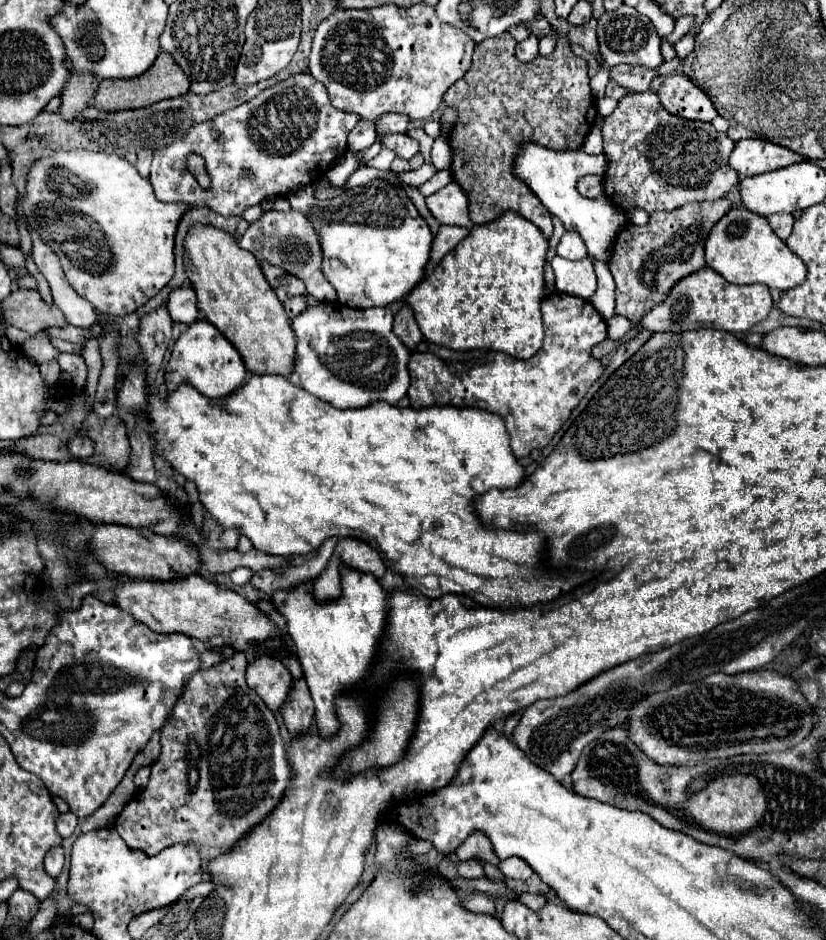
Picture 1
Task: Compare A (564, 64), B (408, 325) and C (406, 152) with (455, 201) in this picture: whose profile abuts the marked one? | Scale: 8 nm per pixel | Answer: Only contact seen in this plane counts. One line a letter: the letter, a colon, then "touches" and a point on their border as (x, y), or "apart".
A: touches (466, 199)
B: apart
C: apart

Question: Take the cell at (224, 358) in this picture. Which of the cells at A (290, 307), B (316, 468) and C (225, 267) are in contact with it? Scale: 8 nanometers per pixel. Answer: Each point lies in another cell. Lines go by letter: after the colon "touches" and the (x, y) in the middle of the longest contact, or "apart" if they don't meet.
A: apart
B: touches (205, 394)
C: touches (228, 341)

